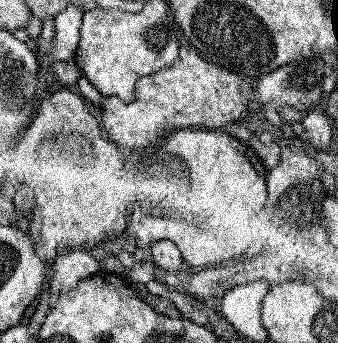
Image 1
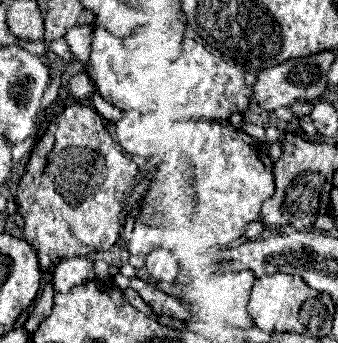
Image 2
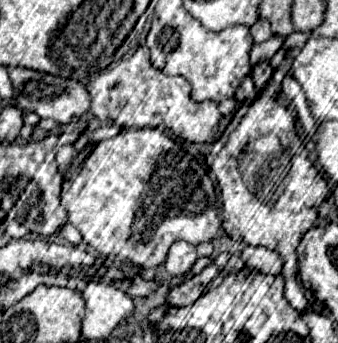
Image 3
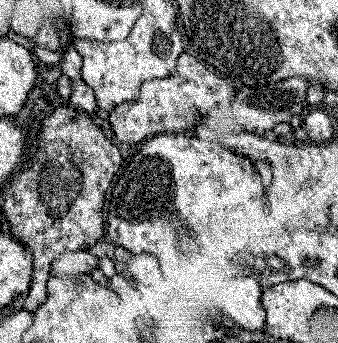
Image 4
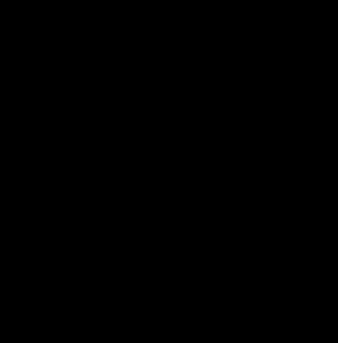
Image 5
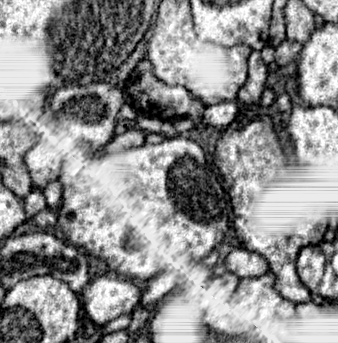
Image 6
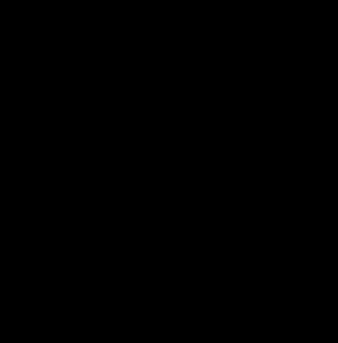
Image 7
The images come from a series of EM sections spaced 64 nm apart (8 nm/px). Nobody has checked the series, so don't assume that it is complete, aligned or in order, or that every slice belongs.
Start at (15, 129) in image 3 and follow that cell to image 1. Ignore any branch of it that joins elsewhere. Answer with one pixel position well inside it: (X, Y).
(319, 132)

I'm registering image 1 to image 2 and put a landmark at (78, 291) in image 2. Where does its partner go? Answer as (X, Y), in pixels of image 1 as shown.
(84, 284)

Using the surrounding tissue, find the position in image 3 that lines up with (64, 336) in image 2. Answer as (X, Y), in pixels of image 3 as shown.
(276, 326)

